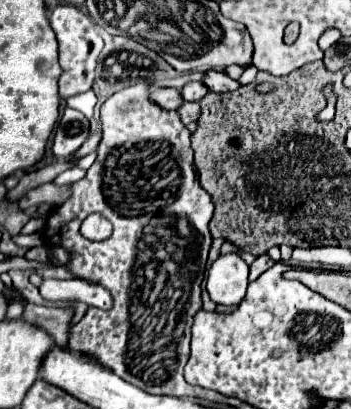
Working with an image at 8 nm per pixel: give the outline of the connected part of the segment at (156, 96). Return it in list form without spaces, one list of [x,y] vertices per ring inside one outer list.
[[[155,88],[151,92],[151,100],[167,110],[177,110],[183,104],[183,96],[177,92],[177,88]]]

